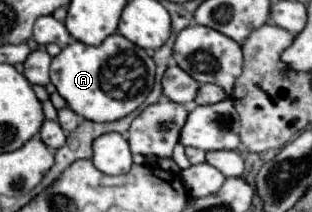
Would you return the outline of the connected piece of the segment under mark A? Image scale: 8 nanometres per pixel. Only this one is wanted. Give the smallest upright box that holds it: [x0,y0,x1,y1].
[49,35,155,121]

